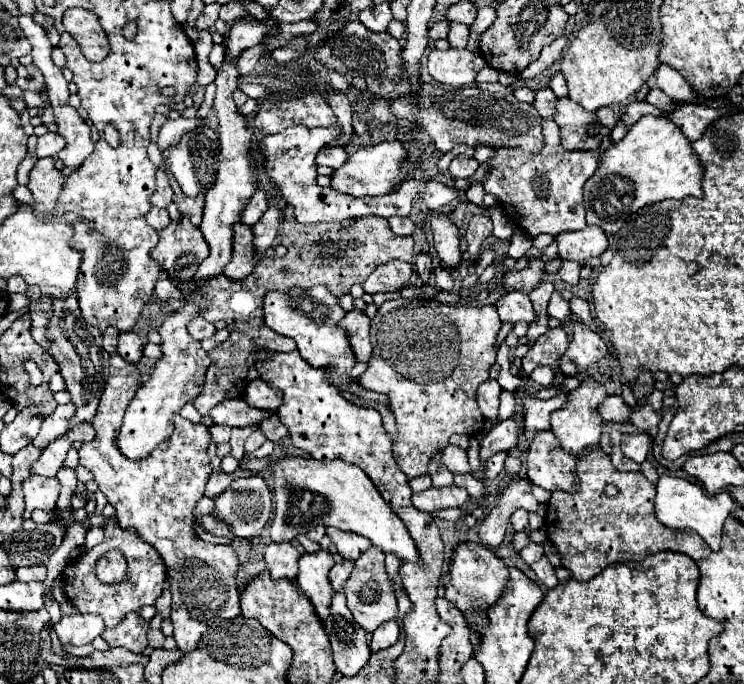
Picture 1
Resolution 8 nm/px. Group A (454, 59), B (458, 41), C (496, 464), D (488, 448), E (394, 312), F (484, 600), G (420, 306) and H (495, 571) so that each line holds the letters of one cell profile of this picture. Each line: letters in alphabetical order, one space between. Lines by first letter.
A
B
C
D
E G
F H

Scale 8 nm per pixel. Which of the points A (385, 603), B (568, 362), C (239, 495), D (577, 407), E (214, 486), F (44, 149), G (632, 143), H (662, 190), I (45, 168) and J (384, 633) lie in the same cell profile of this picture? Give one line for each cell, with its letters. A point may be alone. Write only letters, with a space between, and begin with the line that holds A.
A
B
C
D
E
F
G H
I
J

